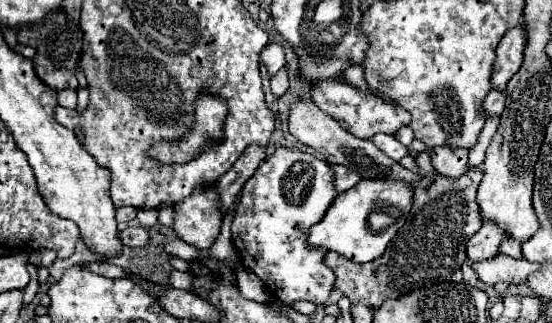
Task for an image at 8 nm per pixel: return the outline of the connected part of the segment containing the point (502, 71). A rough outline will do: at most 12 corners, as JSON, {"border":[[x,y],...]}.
{"border":[[509,29],[497,47],[493,87],[505,89],[523,63],[527,31]]}

